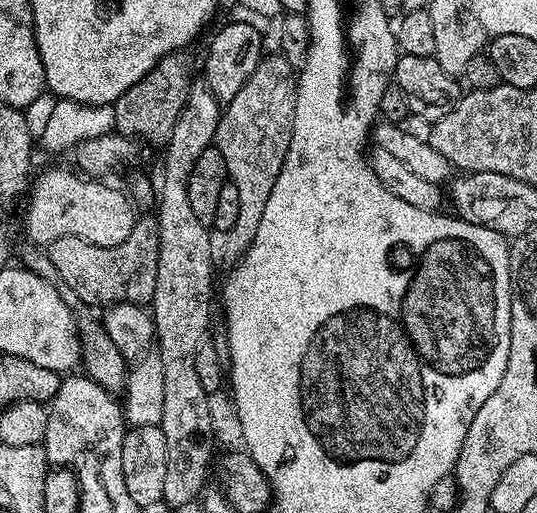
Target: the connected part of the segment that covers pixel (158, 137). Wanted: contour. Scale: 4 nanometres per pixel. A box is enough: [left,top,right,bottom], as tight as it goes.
[114,51,195,142]

